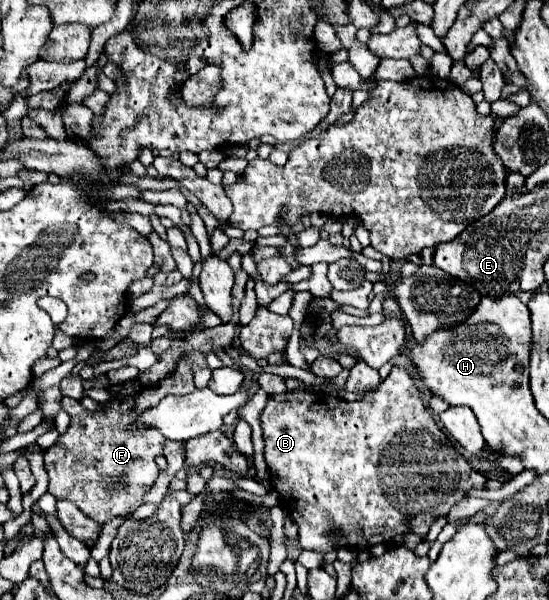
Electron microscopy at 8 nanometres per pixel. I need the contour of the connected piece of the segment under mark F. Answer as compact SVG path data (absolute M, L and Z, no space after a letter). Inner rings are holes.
M181 339L173 341L171 349L159 357L159 363L143 371L139 379L129 383L121 393L107 401L107 411L103 413L91 413L79 401L69 397L63 397L61 401L61 407L71 417L71 425L57 439L57 443L45 451L49 493L55 495L57 500L65 497L77 502L77 507L97 523L107 523L121 513L137 509L143 495L159 477L155 457L163 453L165 437L161 437L157 429L149 429L149 433L137 433L137 437L133 437L131 433L125 433L129 421L133 421L141 409L155 405L163 395L195 391L191 365L199 363L205 367L205 357L199 351L183 351Z

